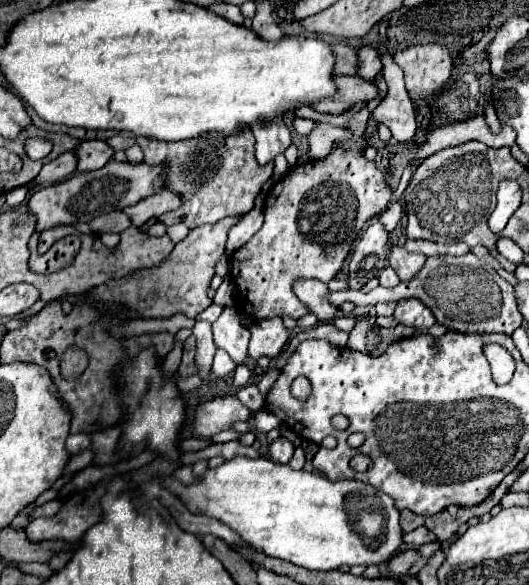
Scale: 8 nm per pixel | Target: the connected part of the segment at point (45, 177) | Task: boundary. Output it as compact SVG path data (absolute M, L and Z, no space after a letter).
M66 151L62 155L58 155L54 161L46 163L46 167L42 167L42 171L38 173L38 179L34 179L36 183L56 183L56 181L62 181L66 179L70 173L74 173L78 165L78 159L76 159L76 153L74 151Z

